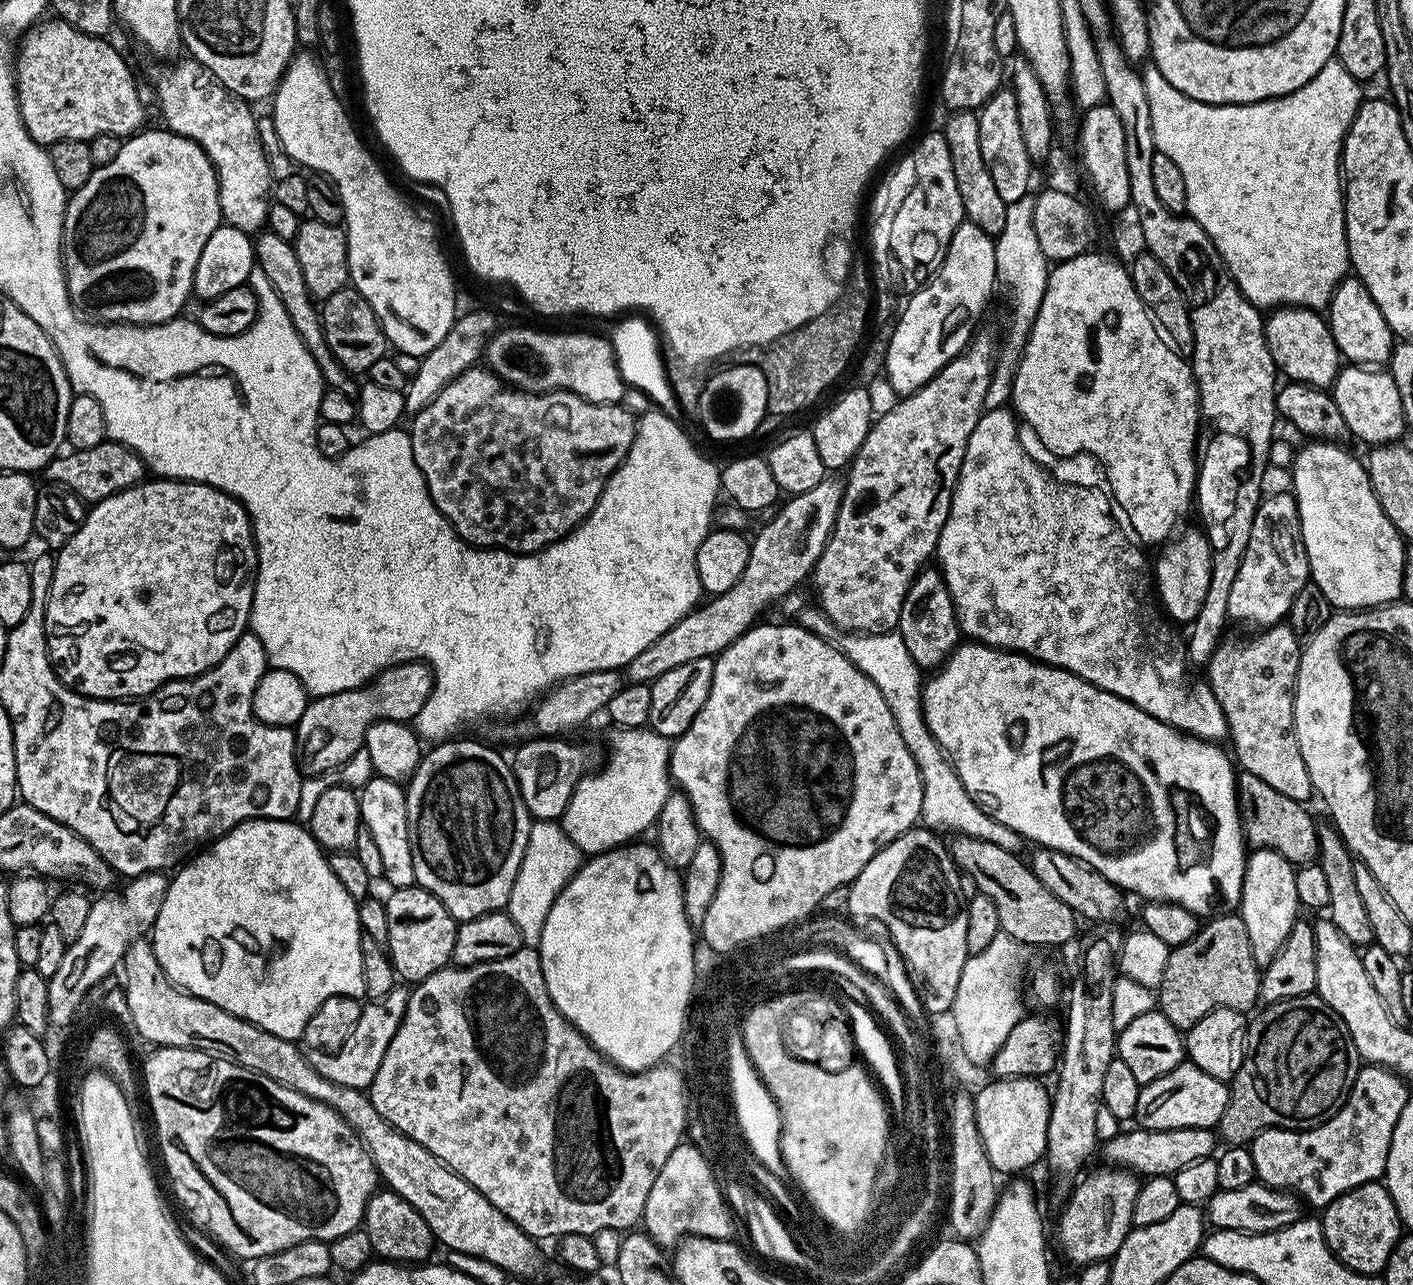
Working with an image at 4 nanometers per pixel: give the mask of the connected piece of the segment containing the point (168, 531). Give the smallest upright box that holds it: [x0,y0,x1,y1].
[44,478,258,700]

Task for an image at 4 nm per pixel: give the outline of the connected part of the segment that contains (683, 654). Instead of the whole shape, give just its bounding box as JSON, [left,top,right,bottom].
[627,478,843,684]

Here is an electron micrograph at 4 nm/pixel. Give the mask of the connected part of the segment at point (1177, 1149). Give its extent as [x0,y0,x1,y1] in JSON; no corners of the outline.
[1102,1126,1218,1177]

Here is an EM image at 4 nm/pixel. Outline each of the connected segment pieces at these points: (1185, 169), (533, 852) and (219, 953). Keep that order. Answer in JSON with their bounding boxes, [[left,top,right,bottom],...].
[[1142,58,1362,310],[506,820,581,945],[150,820,364,1042]]

